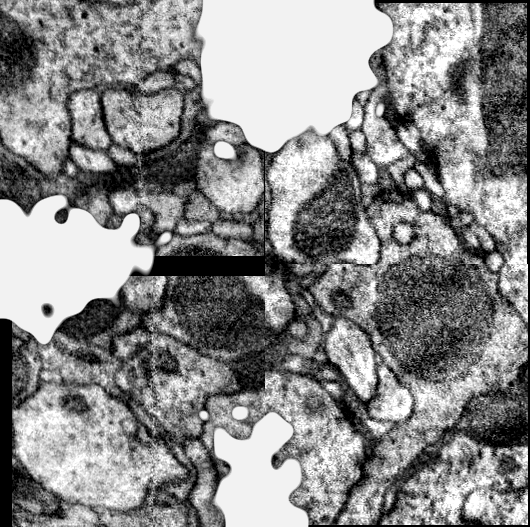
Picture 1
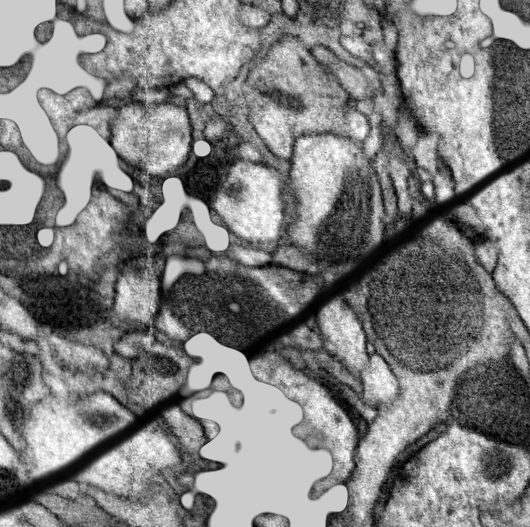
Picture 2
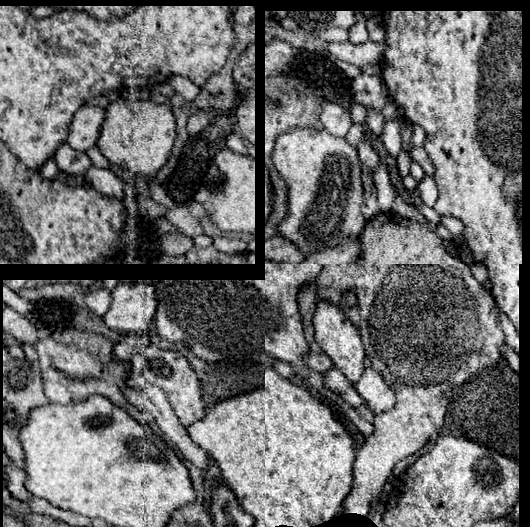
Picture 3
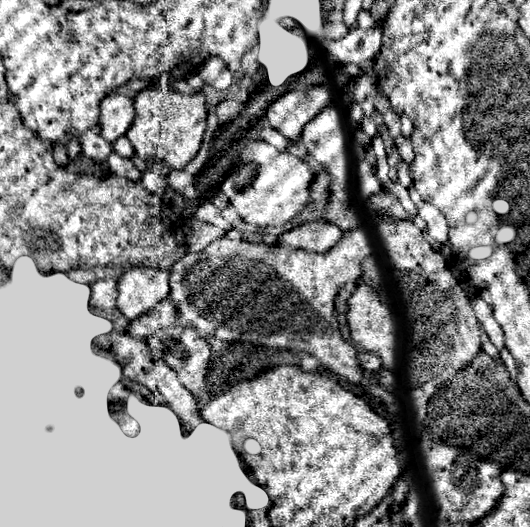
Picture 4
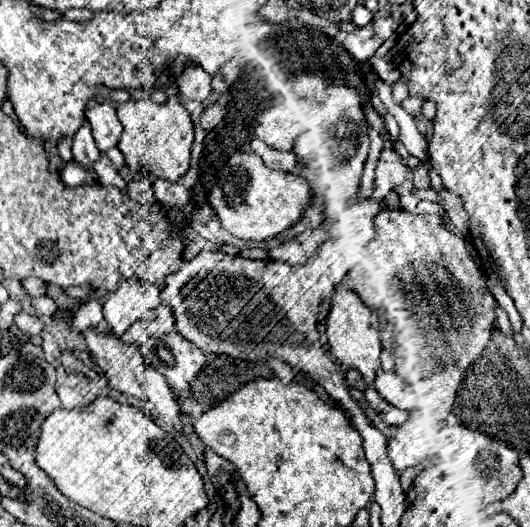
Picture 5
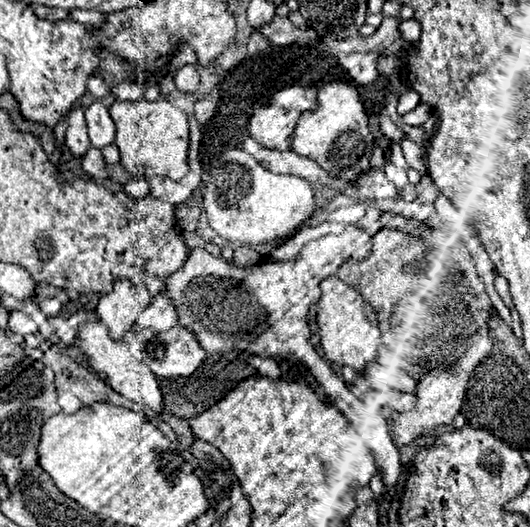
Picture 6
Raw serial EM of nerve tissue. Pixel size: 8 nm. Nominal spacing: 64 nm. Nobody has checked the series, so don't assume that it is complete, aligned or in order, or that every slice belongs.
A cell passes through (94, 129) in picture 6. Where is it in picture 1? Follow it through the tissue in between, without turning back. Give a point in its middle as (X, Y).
(87, 126)

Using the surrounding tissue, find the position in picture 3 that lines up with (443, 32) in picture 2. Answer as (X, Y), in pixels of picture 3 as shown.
(429, 33)

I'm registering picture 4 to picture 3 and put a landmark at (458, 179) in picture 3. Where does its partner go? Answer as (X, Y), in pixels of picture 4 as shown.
(440, 173)

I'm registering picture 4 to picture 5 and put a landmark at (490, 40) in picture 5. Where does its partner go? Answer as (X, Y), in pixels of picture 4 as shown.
(469, 54)

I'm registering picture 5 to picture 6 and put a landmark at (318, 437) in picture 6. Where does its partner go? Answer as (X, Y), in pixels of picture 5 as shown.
(324, 438)

